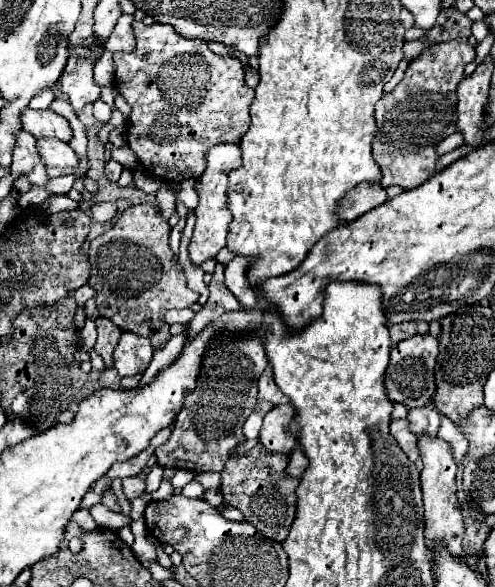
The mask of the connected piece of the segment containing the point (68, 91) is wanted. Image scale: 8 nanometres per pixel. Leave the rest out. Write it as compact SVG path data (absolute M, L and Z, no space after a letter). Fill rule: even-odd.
M91 37L83 47L75 51L73 57L69 57L67 67L63 69L59 91L69 99L75 113L79 113L87 103L97 101L101 95L101 87L95 87L93 81L93 67L101 55L103 45L97 41L97 37Z

